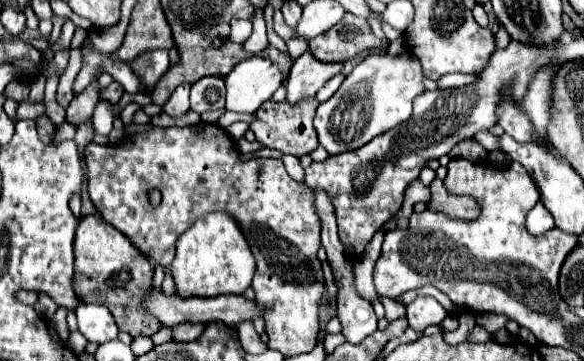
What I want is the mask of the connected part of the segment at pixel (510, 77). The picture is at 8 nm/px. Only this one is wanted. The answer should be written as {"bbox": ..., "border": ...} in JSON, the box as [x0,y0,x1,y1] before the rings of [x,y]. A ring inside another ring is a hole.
{"bbox":[305,41,547,259],"border":[[[511,41],[507,49],[493,53],[491,65],[475,83],[461,89],[425,91],[415,97],[413,115],[403,125],[405,129],[391,129],[391,133],[375,137],[375,141],[363,145],[363,149],[355,149],[355,153],[329,157],[305,169],[305,183],[311,189],[327,189],[337,213],[339,239],[351,259],[359,259],[377,229],[401,209],[405,189],[419,177],[427,161],[447,155],[453,145],[463,139],[473,139],[479,131],[491,131],[491,127],[497,125],[501,97],[509,95],[513,101],[521,99],[535,65],[543,65],[543,61],[547,61],[543,53],[535,53],[535,49]]]}

